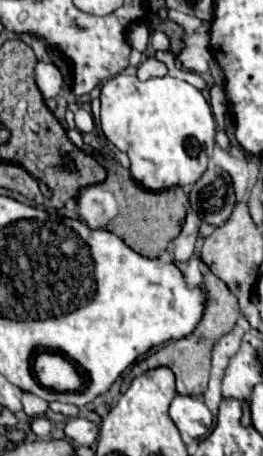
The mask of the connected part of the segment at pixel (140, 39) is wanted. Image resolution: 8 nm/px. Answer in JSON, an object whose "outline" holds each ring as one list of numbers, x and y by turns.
{"outline":[[136,22,132,24,130,28,130,34,128,34,128,40,130,40,130,46,136,48,138,52,144,52,146,46,148,46,148,26,144,22]]}

